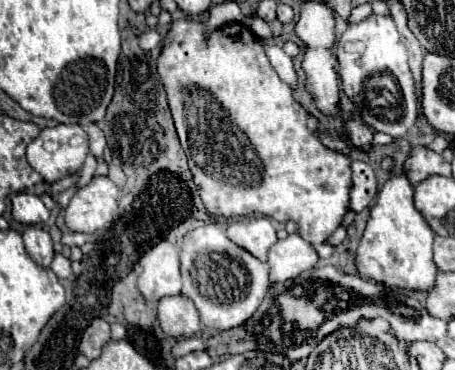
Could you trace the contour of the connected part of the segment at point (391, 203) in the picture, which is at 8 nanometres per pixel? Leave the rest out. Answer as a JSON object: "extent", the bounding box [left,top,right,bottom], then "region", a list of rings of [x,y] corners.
{"extent":[356,171,436,291],"region":[[[398,171],[382,185],[382,189],[378,193],[376,205],[370,211],[366,231],[364,231],[364,237],[358,247],[356,265],[362,275],[368,275],[370,279],[380,281],[388,287],[430,291],[436,281],[436,265],[432,261],[432,241],[434,241],[434,231],[430,229],[430,225],[424,221],[422,213],[414,205],[414,185],[408,181],[406,171]]]}

